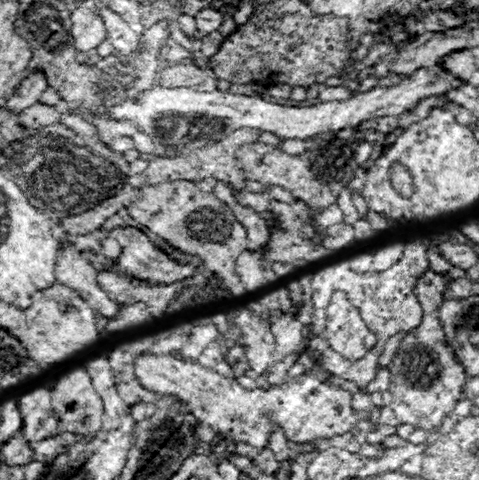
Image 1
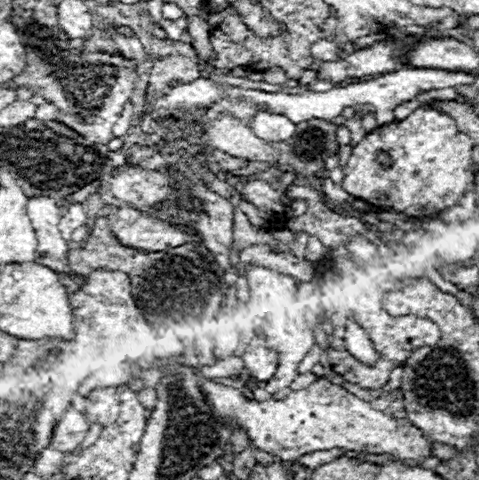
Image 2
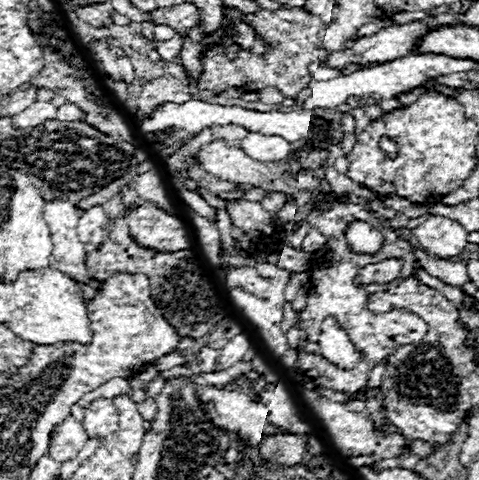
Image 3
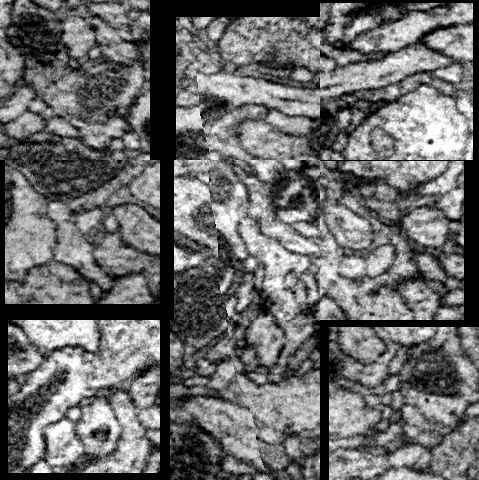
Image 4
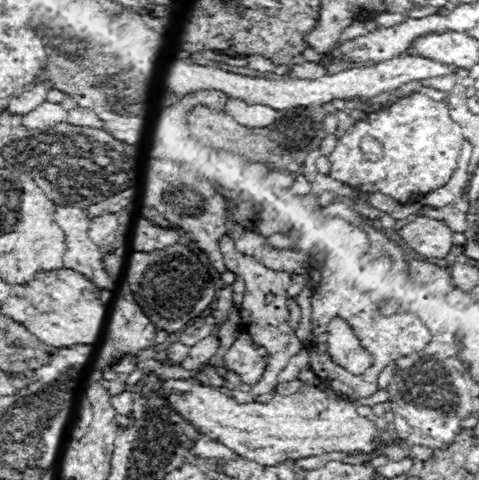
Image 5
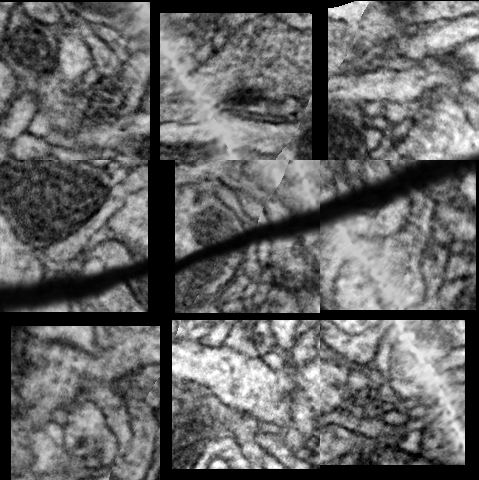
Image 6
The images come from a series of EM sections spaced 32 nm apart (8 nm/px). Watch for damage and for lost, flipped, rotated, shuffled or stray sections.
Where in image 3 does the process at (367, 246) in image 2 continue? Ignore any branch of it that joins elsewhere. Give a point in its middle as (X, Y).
(363, 239)

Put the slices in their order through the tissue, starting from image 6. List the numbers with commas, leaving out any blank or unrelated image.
6, 1, 4, 5, 3, 2

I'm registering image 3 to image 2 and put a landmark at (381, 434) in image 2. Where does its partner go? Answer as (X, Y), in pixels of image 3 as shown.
(357, 436)

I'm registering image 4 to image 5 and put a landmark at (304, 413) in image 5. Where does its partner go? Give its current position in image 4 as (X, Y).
(313, 393)

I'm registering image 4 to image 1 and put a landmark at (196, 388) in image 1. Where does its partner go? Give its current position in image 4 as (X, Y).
(217, 421)

